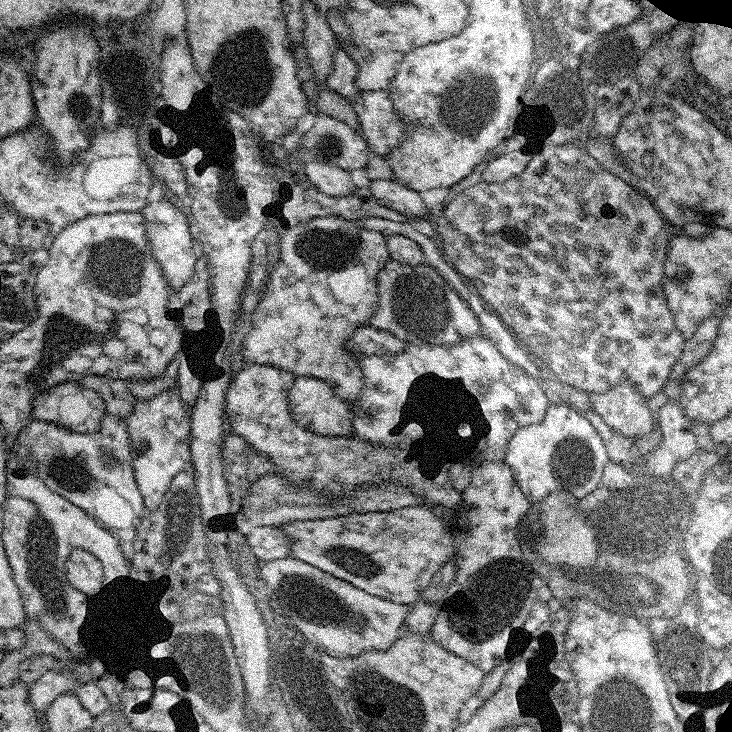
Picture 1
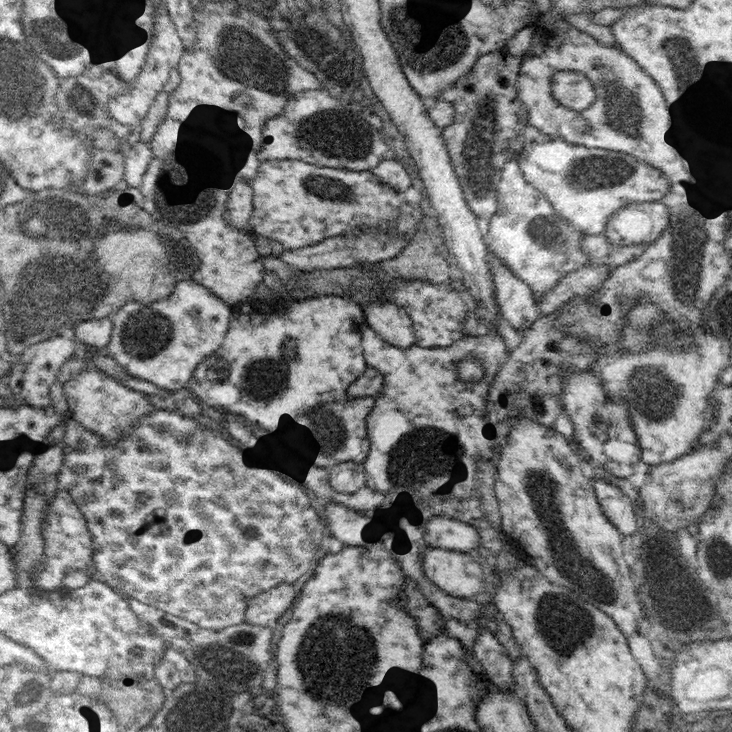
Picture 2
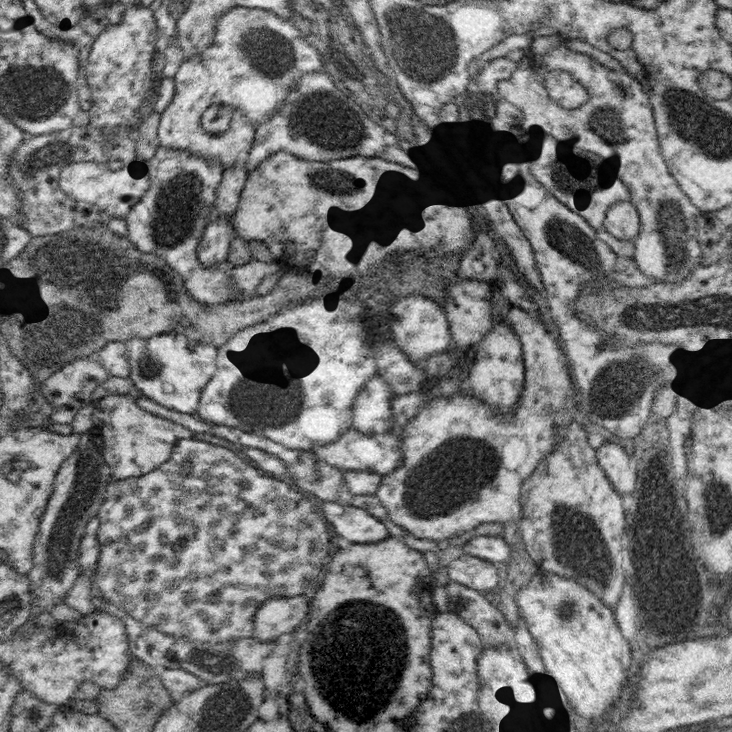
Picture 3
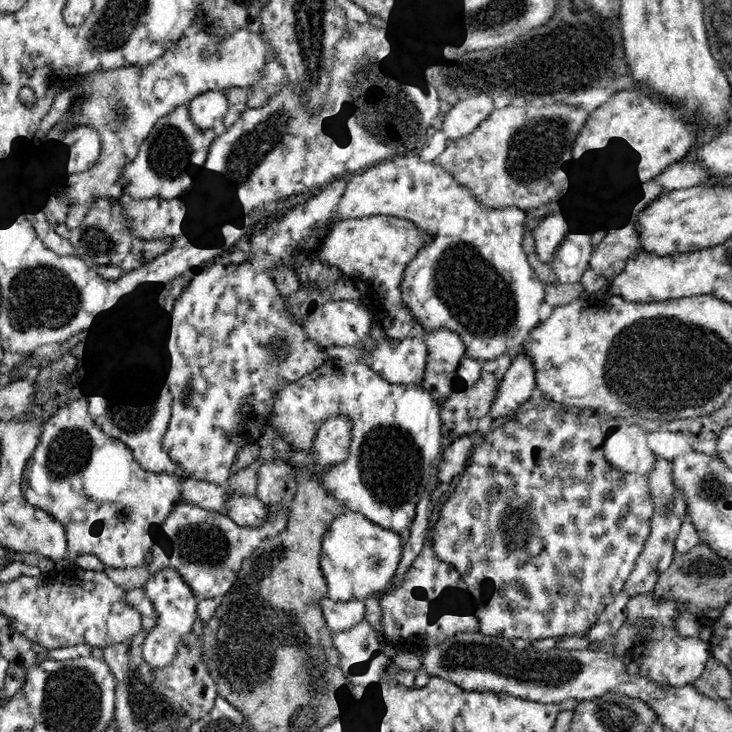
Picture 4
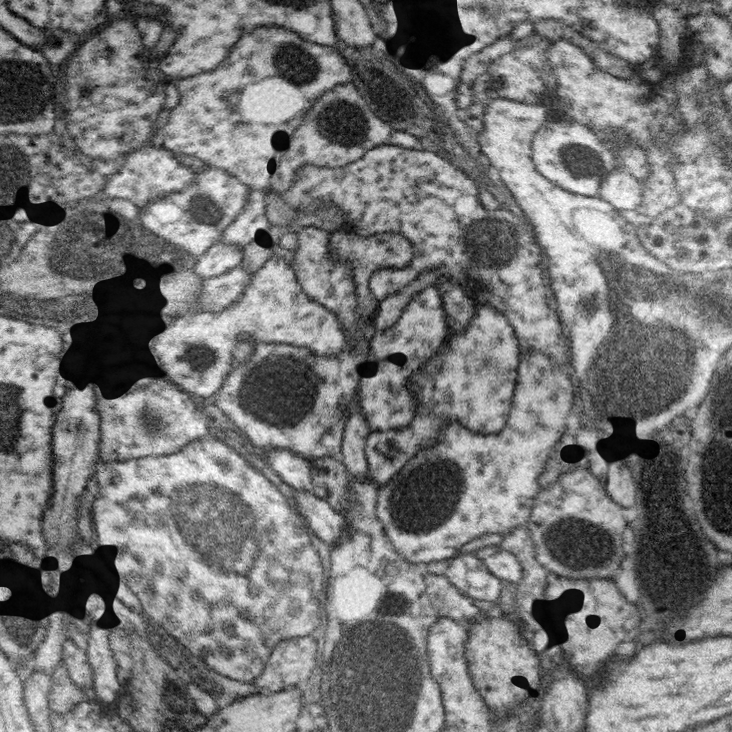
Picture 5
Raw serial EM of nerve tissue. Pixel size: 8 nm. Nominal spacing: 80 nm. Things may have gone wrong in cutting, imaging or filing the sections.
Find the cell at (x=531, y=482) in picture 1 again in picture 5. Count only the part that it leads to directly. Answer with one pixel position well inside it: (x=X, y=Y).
(x=197, y=349)

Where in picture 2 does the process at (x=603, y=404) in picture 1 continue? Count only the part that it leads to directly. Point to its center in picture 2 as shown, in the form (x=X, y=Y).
(x=105, y=408)

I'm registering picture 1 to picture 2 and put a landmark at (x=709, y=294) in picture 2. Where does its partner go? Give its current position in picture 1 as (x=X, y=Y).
(x=40, y=327)

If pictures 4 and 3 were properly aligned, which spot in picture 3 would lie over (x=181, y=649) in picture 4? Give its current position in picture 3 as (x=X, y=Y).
(x=81, y=201)

